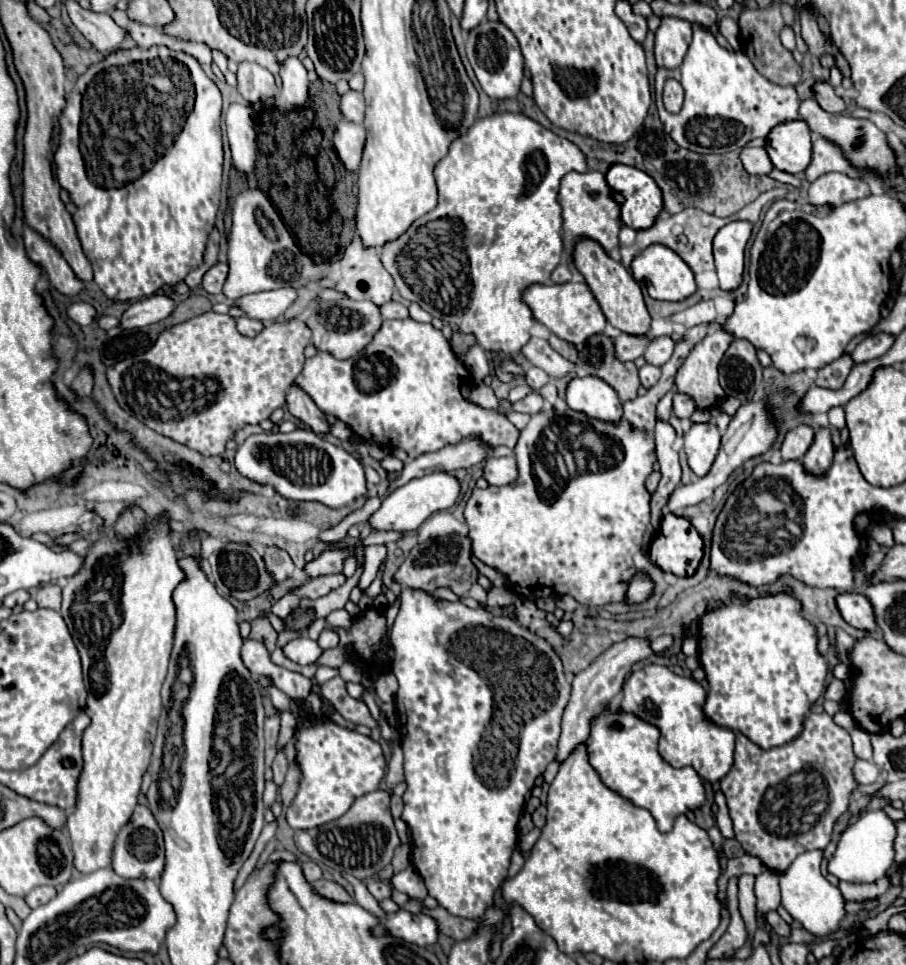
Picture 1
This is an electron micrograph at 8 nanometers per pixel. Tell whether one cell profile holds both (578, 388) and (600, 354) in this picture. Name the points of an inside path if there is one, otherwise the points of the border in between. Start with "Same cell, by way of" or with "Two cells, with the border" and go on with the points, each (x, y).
Two cells, with the border (584, 375), (595, 376), (600, 378), (600, 380), (604, 380), (606, 384), (614, 388), (621, 403), (623, 403)

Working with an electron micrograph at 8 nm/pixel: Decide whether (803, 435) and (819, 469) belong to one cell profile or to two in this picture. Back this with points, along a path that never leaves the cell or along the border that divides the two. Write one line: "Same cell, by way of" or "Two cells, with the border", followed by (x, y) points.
Two cells, with the border (802, 461), (802, 458), (805, 456), (805, 453), (808, 452), (810, 446), (812, 446), (812, 442), (815, 438), (816, 428)

